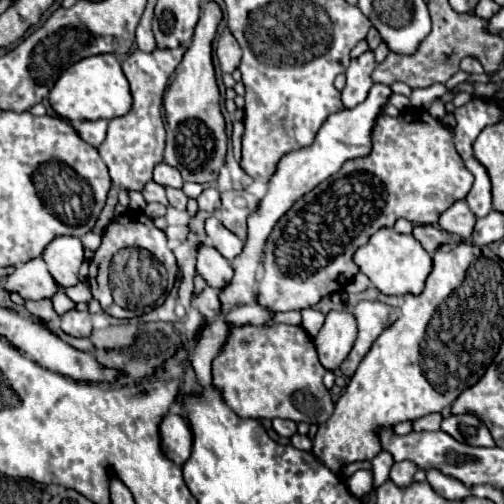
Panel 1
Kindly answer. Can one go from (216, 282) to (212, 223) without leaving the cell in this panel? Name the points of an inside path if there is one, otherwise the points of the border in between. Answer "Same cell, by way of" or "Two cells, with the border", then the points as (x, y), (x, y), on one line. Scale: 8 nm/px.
Two cells, with the border (208, 242), (209, 245), (216, 248), (231, 263)

